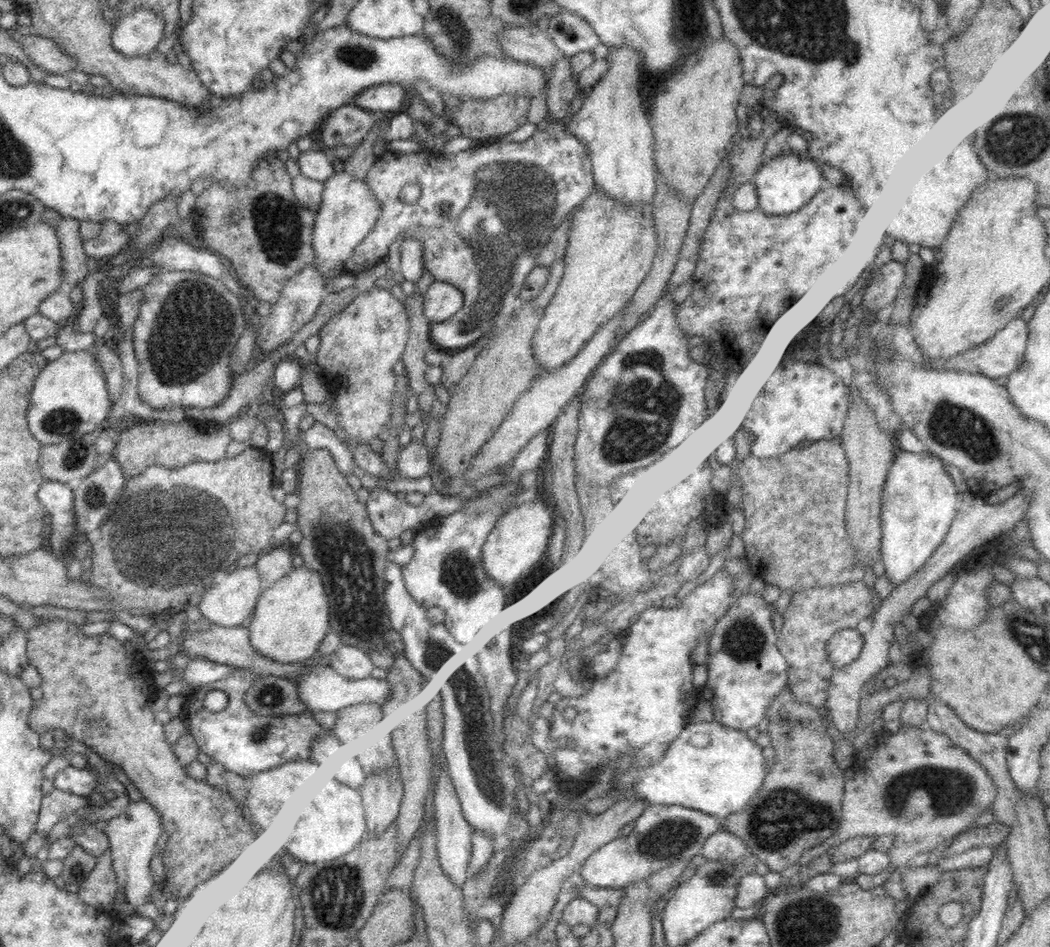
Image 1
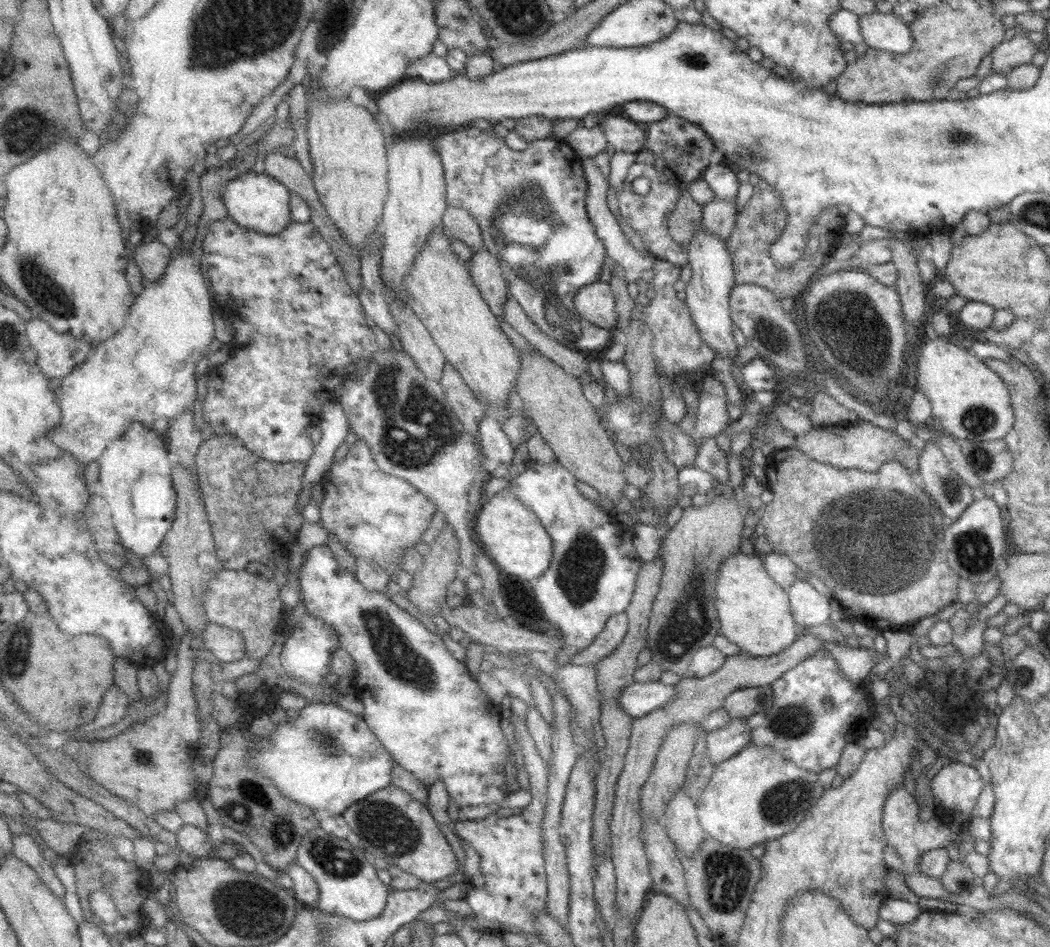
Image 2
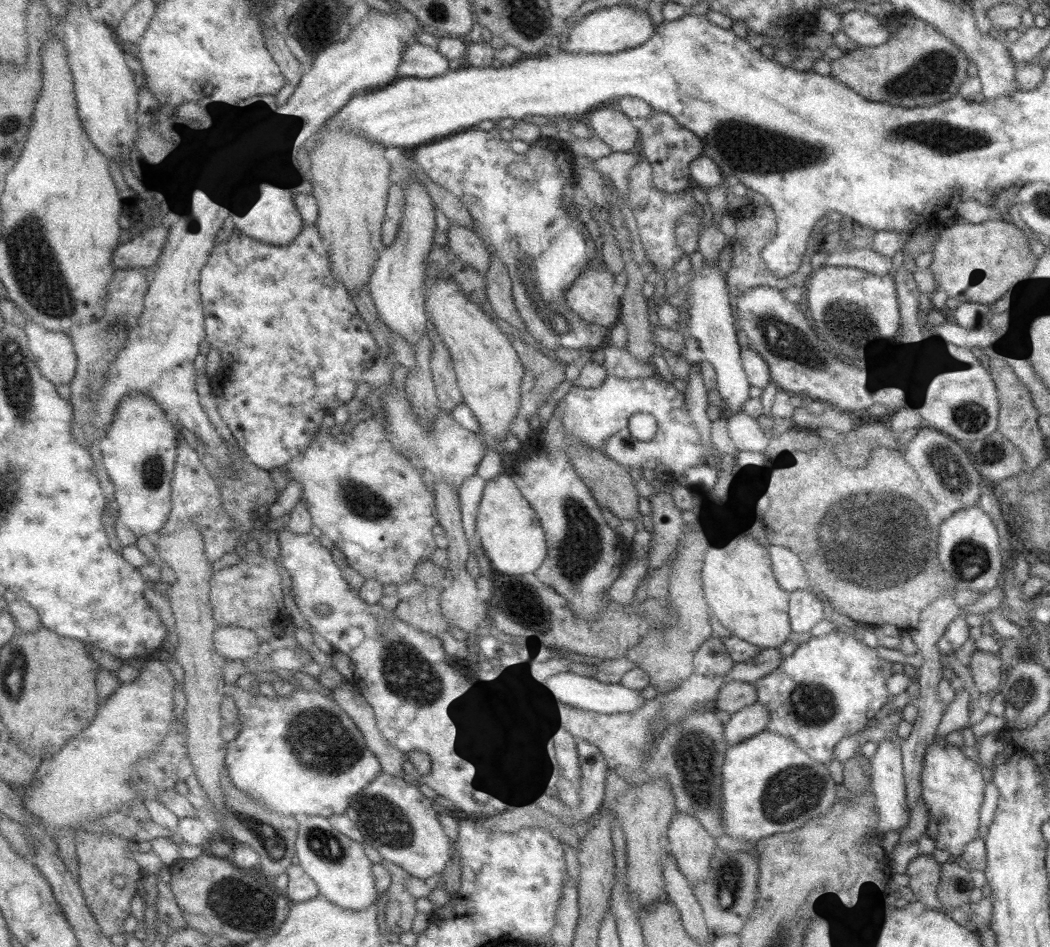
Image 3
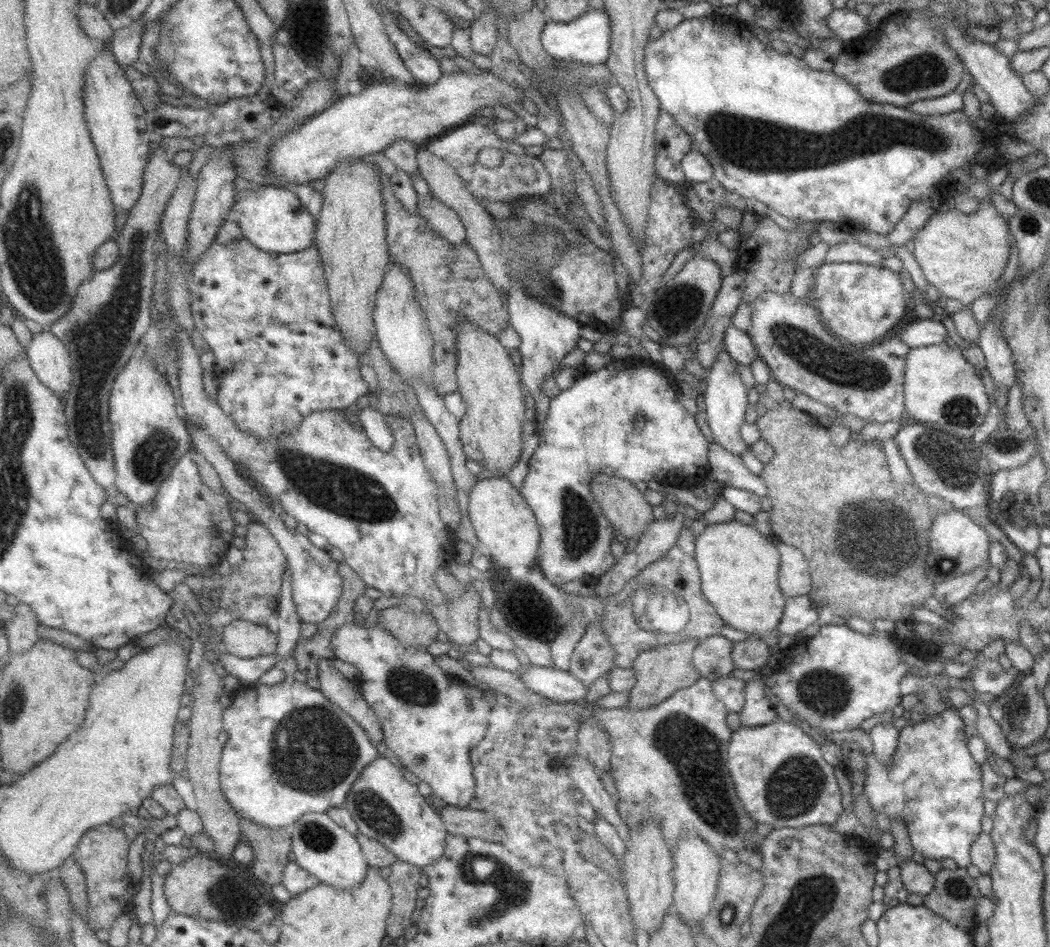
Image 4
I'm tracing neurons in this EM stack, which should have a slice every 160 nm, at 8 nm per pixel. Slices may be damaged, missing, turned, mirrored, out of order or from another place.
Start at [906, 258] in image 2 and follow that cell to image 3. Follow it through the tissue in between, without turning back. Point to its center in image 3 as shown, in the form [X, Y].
[798, 363]

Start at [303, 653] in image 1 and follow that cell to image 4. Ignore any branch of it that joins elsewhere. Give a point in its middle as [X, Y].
[738, 567]

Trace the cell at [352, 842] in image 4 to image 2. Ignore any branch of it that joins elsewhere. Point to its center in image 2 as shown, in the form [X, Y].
[346, 884]

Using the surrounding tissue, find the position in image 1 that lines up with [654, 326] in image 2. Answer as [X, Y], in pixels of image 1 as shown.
[389, 320]

